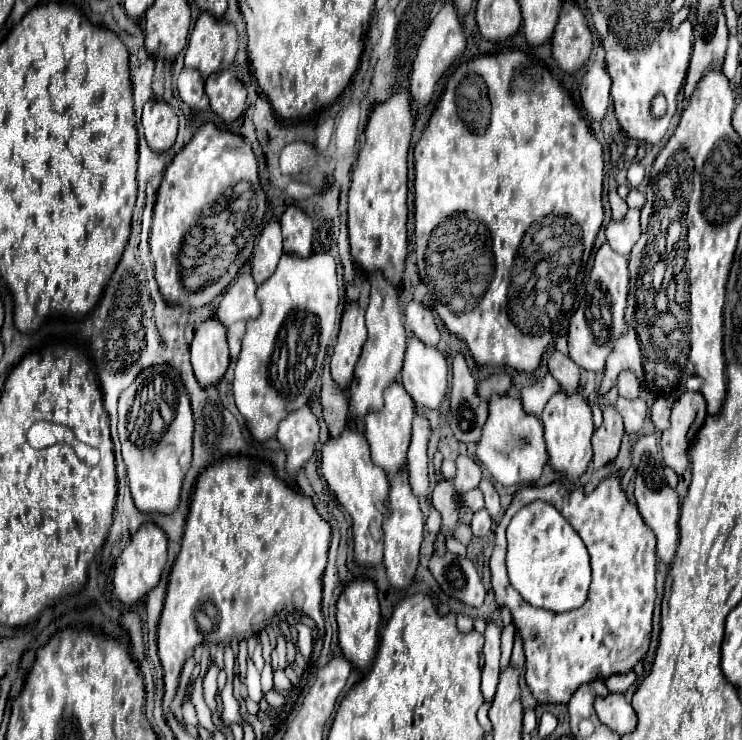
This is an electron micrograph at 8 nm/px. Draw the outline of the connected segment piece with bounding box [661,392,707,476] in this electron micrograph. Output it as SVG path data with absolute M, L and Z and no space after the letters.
M701 392L681 394L681 398L671 410L671 426L661 436L661 450L663 450L665 466L675 470L677 476L681 476L689 466L687 450L695 434L701 430L705 416L707 410Z

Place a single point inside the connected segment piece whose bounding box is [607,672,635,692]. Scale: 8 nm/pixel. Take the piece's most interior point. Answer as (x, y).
(617, 683)

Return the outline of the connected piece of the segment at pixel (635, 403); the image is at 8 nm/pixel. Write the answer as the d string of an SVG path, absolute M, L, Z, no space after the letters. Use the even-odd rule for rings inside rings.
M644 390L635 400L621 398L617 402L617 410L625 420L625 432L639 432L647 420L647 391Z

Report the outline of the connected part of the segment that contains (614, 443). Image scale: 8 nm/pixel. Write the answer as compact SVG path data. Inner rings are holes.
M615 408L603 410L603 424L593 434L593 468L599 470L601 466L613 462L619 454L623 438L623 420Z

